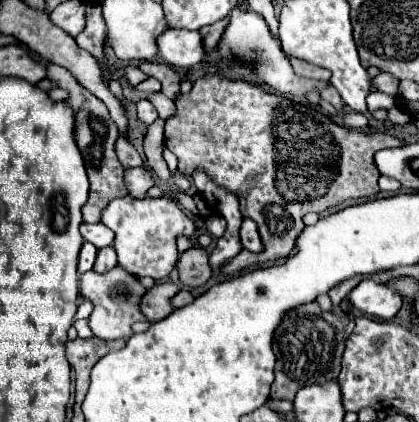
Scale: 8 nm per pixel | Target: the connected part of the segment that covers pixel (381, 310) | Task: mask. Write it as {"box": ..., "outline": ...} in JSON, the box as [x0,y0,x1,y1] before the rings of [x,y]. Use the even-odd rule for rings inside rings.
{"box":[350,278,402,320],"outline":[[[364,278],[352,292],[350,304],[362,314],[376,316],[380,320],[392,320],[402,306],[402,296],[396,294],[386,284],[376,284],[370,278]]]}

